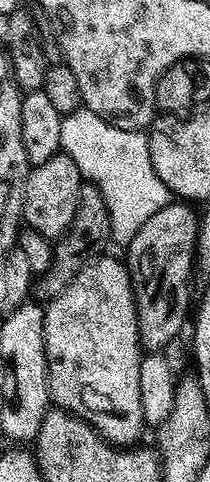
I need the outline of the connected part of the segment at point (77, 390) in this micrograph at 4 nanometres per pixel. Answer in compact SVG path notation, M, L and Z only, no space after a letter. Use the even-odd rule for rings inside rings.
M95 257L76 272L73 280L66 285L55 298L49 299L45 303L44 309L44 352L48 360L48 384L50 385L50 401L59 410L69 410L77 418L82 418L88 425L94 427L99 434L108 442L113 442L116 446L123 448L139 441L138 433L144 430L142 420L142 409L140 408L140 360L144 353L144 347L140 340L140 328L138 327L138 313L136 312L136 300L134 299L134 289L130 273L126 271L125 261L118 258Z

